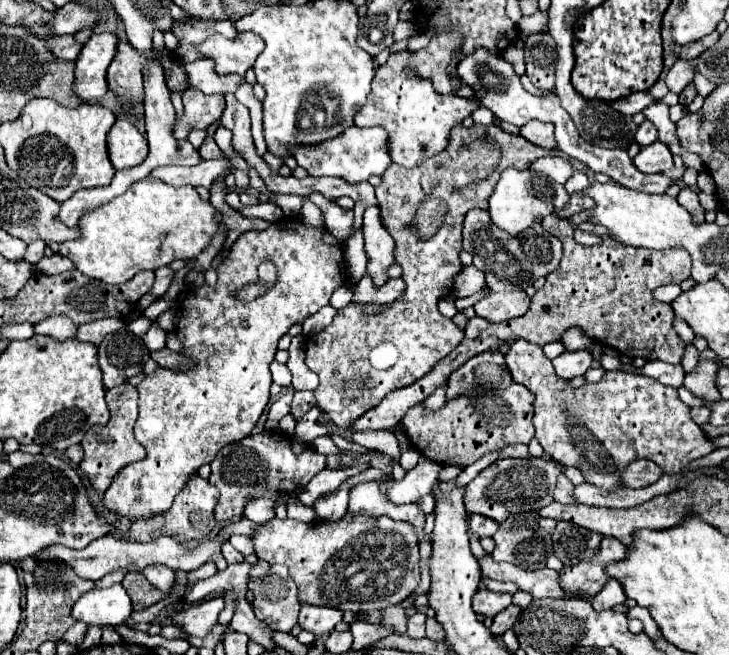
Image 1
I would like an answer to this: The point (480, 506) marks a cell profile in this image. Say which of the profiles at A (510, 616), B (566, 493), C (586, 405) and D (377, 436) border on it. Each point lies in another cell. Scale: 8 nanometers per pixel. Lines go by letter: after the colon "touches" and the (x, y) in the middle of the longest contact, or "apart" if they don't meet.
A: apart
B: touches (556, 486)
C: touches (555, 460)
D: apart

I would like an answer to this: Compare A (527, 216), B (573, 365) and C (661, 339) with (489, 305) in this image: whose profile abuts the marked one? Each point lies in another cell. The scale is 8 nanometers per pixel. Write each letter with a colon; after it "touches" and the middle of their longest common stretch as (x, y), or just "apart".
A: apart
B: apart
C: touches (506, 320)

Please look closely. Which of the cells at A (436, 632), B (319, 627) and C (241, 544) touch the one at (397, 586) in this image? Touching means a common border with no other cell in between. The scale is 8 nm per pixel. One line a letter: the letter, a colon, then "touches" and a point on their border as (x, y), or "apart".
A: apart
B: touches (324, 606)
C: touches (251, 544)

